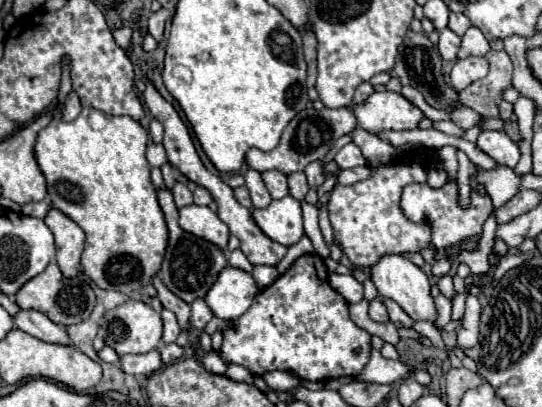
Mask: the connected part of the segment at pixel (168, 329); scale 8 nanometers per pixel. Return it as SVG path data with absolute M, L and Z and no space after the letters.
M162 310L162 320L164 320L164 334L162 334L162 342L166 342L166 344L170 344L170 342L176 342L176 338L178 338L178 332L182 332L180 330L180 326L178 326L178 322L176 322L176 316L170 312L170 310Z

